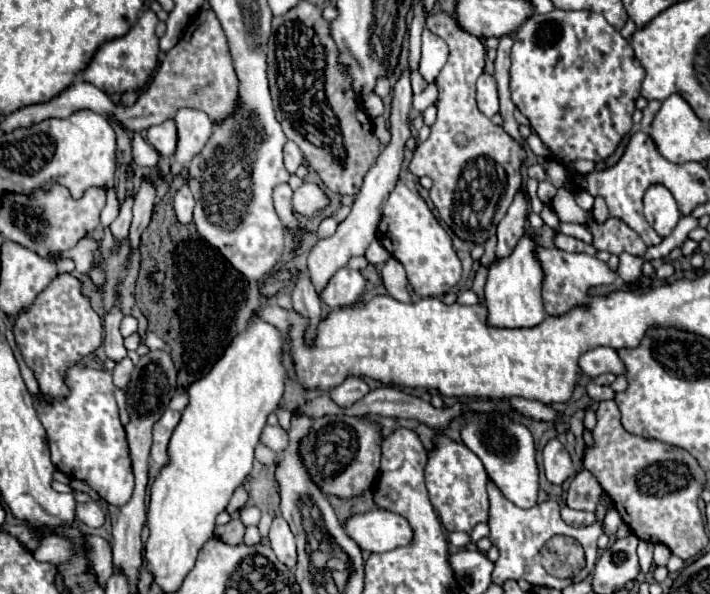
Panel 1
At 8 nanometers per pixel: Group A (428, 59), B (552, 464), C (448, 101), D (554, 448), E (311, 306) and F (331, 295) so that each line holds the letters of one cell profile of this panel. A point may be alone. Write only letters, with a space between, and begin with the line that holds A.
A
B D
C
E
F

